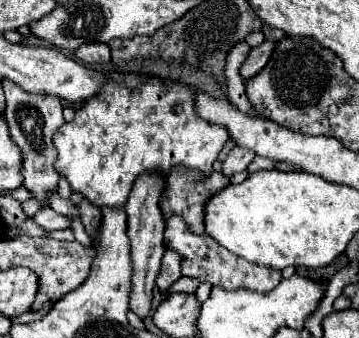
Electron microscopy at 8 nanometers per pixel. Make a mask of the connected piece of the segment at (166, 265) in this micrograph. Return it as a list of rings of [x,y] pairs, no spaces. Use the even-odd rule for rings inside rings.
[[[167,250],[161,262],[159,276],[157,276],[157,288],[163,298],[169,296],[169,288],[175,280],[179,280],[179,276],[181,276],[181,256]]]

